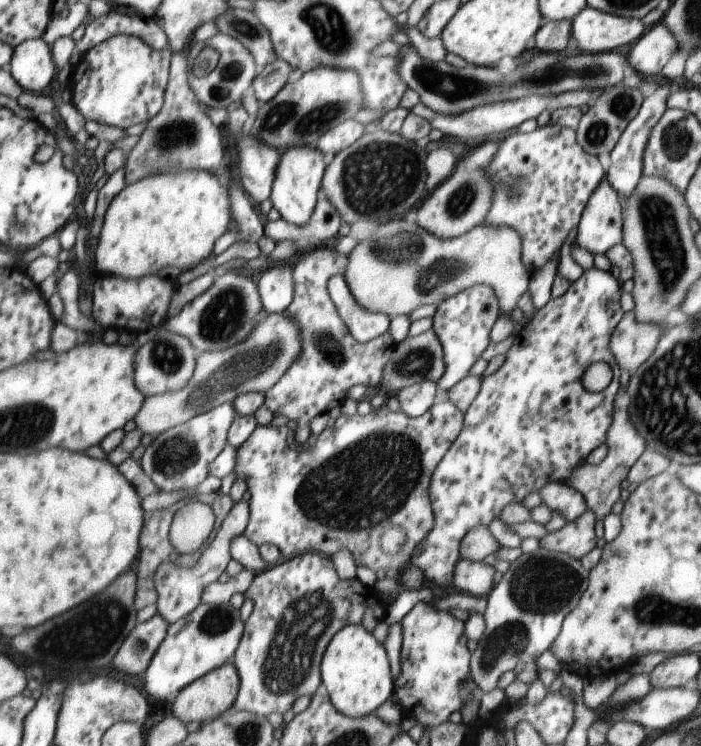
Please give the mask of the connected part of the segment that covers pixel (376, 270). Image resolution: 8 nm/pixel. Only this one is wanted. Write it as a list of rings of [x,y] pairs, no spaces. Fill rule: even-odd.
[[[485,224],[474,226],[469,232],[458,237],[441,239],[429,234],[420,226],[407,226],[403,232],[389,234],[389,236],[371,236],[369,239],[359,241],[355,248],[347,255],[347,266],[343,273],[345,284],[353,297],[353,300],[363,310],[381,313],[390,318],[400,314],[408,314],[413,308],[421,304],[439,304],[443,298],[452,297],[462,290],[471,288],[476,284],[484,284],[493,290],[496,300],[499,303],[499,316],[491,330],[491,342],[501,342],[509,338],[513,332],[511,312],[519,296],[527,290],[529,275],[525,264],[521,262],[521,236],[513,228],[489,228]]]

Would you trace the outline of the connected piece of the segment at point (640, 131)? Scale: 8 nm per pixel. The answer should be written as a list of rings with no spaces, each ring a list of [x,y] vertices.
[[[666,84],[659,85],[651,95],[642,98],[637,114],[625,126],[625,130],[621,132],[621,136],[617,139],[613,150],[609,153],[609,167],[606,172],[607,180],[609,186],[617,192],[621,200],[627,198],[629,194],[633,194],[633,190],[635,190],[633,186],[637,186],[637,182],[639,182],[639,176],[642,175],[643,150],[645,150],[645,144],[647,144],[647,137],[649,132],[651,132],[651,128],[663,116],[663,112],[666,109],[667,96],[674,89],[675,87],[669,89],[669,86]]]

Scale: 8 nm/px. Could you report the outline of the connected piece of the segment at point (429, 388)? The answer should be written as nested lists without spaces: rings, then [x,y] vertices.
[[[429,380],[419,381],[393,394],[399,403],[400,411],[409,417],[416,417],[433,404],[436,398],[436,383]]]

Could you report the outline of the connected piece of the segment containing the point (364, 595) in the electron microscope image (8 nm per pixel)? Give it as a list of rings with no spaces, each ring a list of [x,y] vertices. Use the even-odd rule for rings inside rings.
[[[319,553],[298,554],[255,573],[249,588],[242,593],[253,604],[251,614],[244,622],[243,634],[233,660],[239,672],[239,692],[233,706],[235,710],[245,710],[261,716],[267,716],[271,712],[283,714],[300,696],[312,696],[317,692],[319,684],[322,684],[319,664],[331,637],[343,626],[359,625],[370,631],[379,620],[383,620],[383,604],[367,590],[369,588],[359,584],[355,578],[339,578],[328,555]]]

